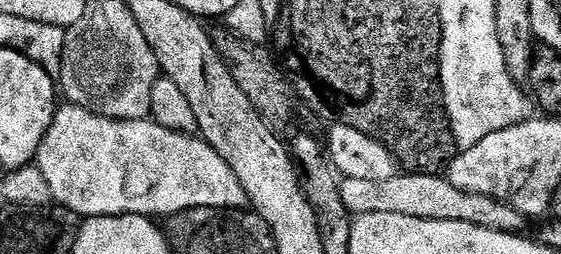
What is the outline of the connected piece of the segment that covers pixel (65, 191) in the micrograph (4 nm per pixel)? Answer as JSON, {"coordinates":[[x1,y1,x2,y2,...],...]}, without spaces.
{"coordinates":[[62,104,55,109,52,124,38,149,36,165,38,171,44,176,44,180,48,182,51,199,55,203,59,202,60,205,67,206,74,214,82,214,83,219,103,218,104,216,116,216,117,214,141,214,144,218,159,220,158,218,164,217,163,219,165,219,167,216,173,216,192,208,216,208,217,210,227,211,239,205,240,187,236,172,232,172,232,168,222,159,220,152,216,152,208,143,202,141,201,137,177,134,176,131,164,128,160,123,153,120,121,122,111,118,101,118,91,110,85,110,73,104]]}

